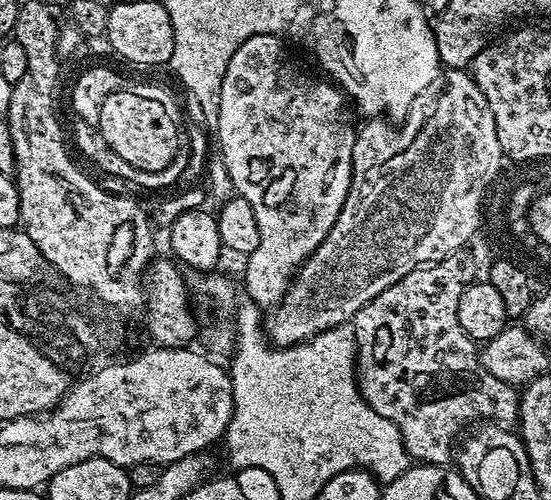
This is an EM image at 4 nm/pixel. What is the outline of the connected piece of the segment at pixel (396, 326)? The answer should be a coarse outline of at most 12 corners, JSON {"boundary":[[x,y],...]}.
{"boundary":[[467,248],[353,319],[355,380],[412,460],[511,424],[520,391],[457,320]]}

